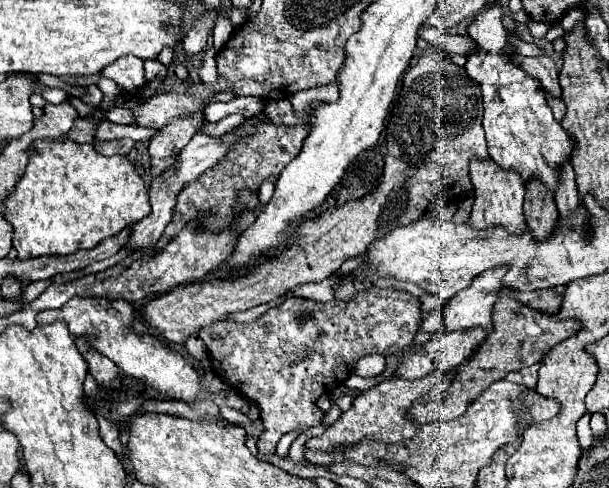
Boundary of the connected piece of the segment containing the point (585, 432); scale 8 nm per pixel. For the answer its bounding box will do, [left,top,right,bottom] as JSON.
[577,414,593,452]

